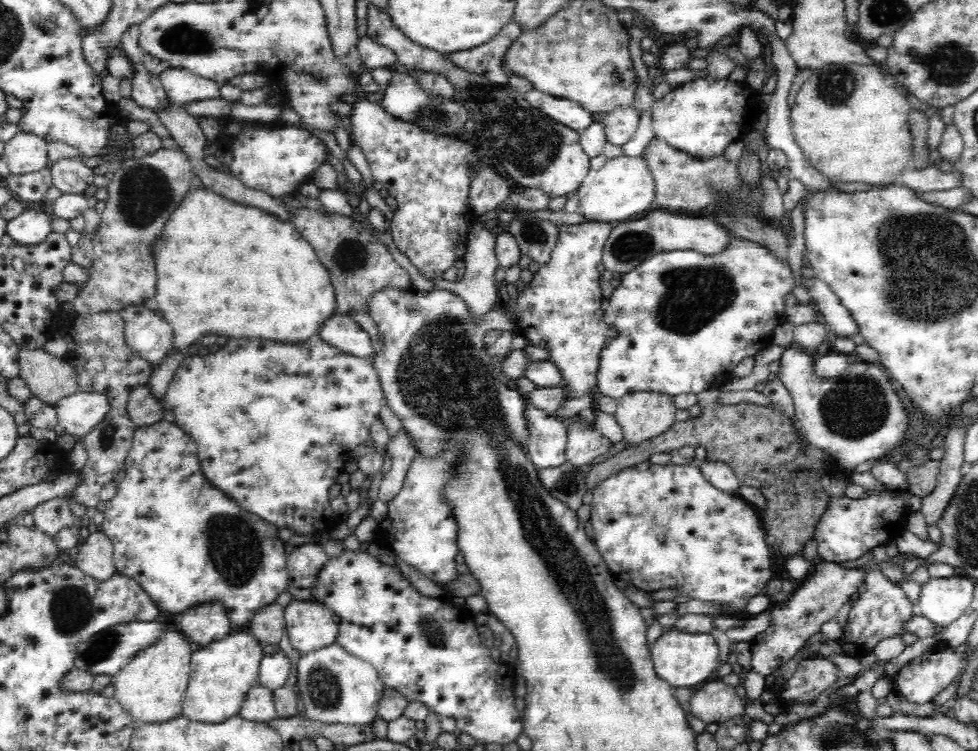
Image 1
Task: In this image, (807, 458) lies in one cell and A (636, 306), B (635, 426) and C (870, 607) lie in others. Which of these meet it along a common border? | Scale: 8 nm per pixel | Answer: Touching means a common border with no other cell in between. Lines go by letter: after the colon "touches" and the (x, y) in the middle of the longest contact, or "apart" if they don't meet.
A: touches (708, 388)
B: touches (651, 437)
C: apart

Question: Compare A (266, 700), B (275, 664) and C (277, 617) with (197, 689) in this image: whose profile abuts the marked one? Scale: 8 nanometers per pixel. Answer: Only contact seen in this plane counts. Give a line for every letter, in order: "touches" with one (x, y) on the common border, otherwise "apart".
A: touches (245, 697)
B: touches (258, 667)
C: touches (253, 636)

